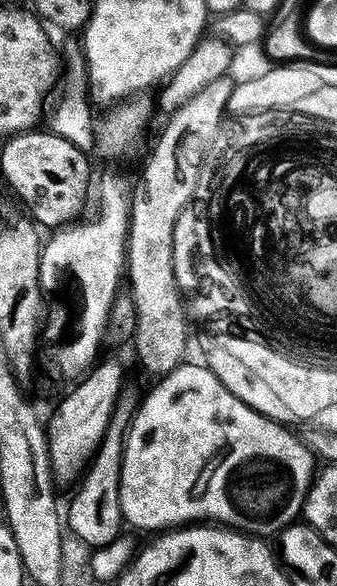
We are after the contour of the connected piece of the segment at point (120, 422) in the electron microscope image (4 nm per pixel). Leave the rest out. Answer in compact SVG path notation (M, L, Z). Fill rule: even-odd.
M123 397L118 403L111 424L107 428L107 434L104 435L103 444L89 465L69 512L66 512L66 526L69 533L71 530L70 534L75 539L92 550L105 548L114 543L124 530L120 500L121 468L124 465L125 442L136 409L136 402L128 397Z

